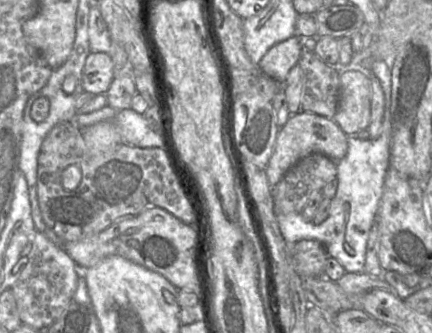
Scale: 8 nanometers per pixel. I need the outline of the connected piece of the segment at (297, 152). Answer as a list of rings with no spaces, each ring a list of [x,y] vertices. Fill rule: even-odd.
[[[299,111],[292,114],[285,125],[281,127],[265,173],[270,185],[273,186],[280,182],[283,176],[300,159],[311,153],[320,152],[338,162],[347,154],[347,151],[348,135],[334,119],[313,112]]]

